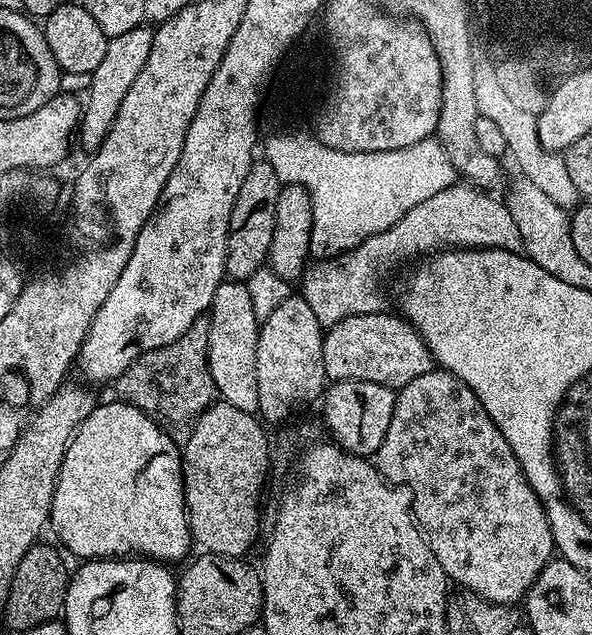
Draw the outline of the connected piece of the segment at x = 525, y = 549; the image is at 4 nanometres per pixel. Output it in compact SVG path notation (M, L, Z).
M434 370L427 374L419 374L419 378L415 378L415 382L407 382L407 386L399 389L395 402L395 414L391 414L391 424L387 426L387 434L383 437L383 446L379 446L375 463L381 475L390 484L400 486L409 493L413 518L417 521L417 527L425 535L425 541L429 543L431 554L435 554L439 566L443 566L446 577L452 583L454 580L455 583L462 584L466 588L464 590L466 593L482 596L484 600L490 600L496 604L516 605L518 602L524 601L525 595L529 593L529 587L535 583L543 566L547 566L547 562L554 559L555 545L551 526L547 522L547 514L543 510L540 498L535 494L535 490L531 490L511 446L507 446L507 442L495 426L495 422L485 413L479 398L475 398L471 389L459 378L452 376L450 372Z

